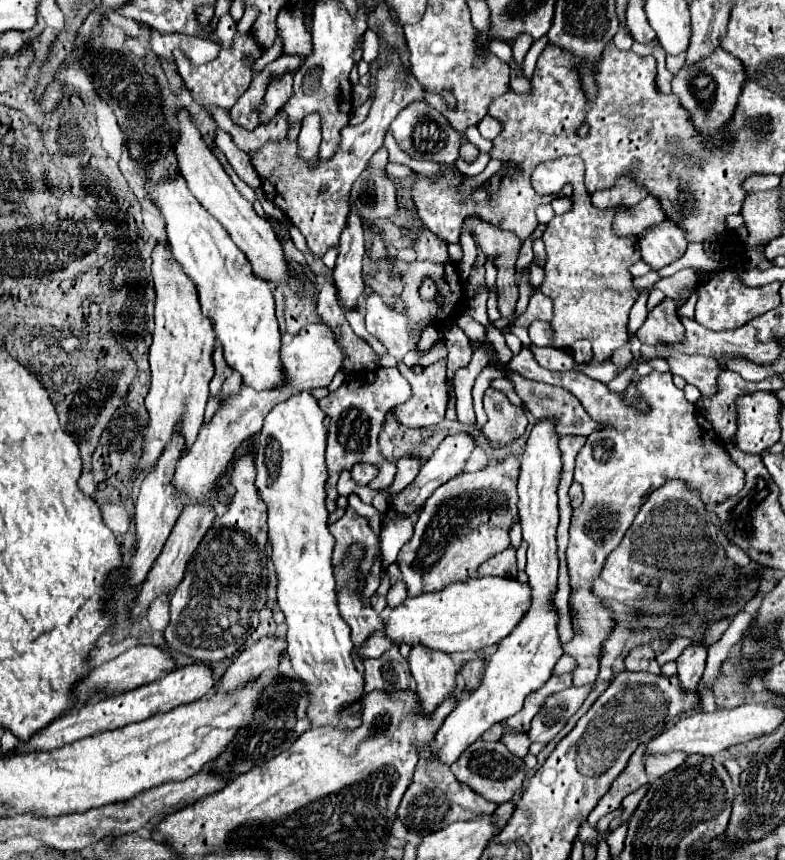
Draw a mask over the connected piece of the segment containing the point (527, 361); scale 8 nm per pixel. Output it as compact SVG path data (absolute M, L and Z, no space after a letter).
M522 347L522 351L512 357L508 371L570 391L582 403L586 413L592 415L592 419L608 423L604 431L592 433L588 437L586 445L576 457L574 481L582 485L584 501L580 507L572 509L570 543L566 549L572 585L570 603L576 607L576 635L570 643L564 645L564 653L572 655L578 661L578 667L574 671L574 685L582 687L596 681L602 645L614 629L610 609L604 609L600 605L602 599L596 599L596 595L590 593L590 583L600 573L600 567L608 553L618 547L650 493L662 487L666 481L680 479L690 489L698 491L700 499L706 505L714 505L726 501L744 487L744 471L730 459L726 447L716 439L712 425L692 403L686 401L684 391L680 391L672 383L672 373L652 371L638 381L640 395L652 407L648 415L640 415L622 401L622 393L610 393L608 387L600 381L594 381L578 371L554 373L542 369L528 347Z

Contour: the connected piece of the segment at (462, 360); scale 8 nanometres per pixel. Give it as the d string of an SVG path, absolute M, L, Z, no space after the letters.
M455 319L448 320L442 325L441 330L443 331L448 349L448 355L446 357L448 383L453 386L451 378L458 369L468 367L468 363L472 359L472 347L470 347L468 337L458 327Z

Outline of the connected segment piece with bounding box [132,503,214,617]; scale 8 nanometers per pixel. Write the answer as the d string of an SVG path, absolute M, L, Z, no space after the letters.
M188 503L188 505L184 507L182 515L178 517L178 521L176 521L176 525L174 525L174 529L172 529L172 533L170 533L170 537L168 537L168 541L166 541L162 553L160 553L160 557L156 559L154 567L150 569L148 579L144 581L144 587L142 587L138 599L136 599L134 607L132 607L134 617L140 617L140 613L146 613L148 607L150 607L150 603L152 603L160 593L166 593L166 591L170 593L170 591L174 591L174 587L176 587L176 585L180 583L180 579L184 577L186 563L190 561L192 553L194 553L196 547L200 545L200 541L202 541L202 537L206 535L206 531L212 527L212 521L214 521L214 507L212 507L212 503Z

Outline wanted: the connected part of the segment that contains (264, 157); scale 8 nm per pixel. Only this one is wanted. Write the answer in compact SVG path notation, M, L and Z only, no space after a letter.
M380 39L378 49L378 75L376 75L376 97L372 101L368 119L356 127L340 129L338 151L330 159L316 159L316 165L310 165L306 159L298 155L298 141L290 141L284 137L282 141L268 141L256 153L252 153L250 163L256 175L262 181L262 189L268 201L284 211L284 215L300 229L306 239L308 251L322 259L330 247L338 247L340 233L348 225L348 215L352 209L350 189L358 175L366 169L368 159L376 153L376 149L384 141L384 133L390 127L392 119L404 109L408 103L416 99L424 99L424 85L416 81L412 73L408 73L400 61L400 55Z

